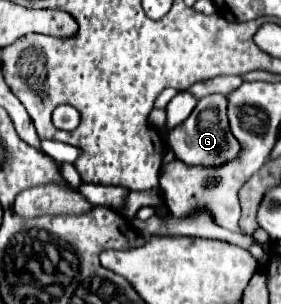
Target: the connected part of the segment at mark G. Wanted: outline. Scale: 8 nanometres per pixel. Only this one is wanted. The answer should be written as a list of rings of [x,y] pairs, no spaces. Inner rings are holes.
[[[207,95],[207,97],[199,99],[199,103],[193,109],[193,113],[189,115],[189,119],[183,121],[179,127],[171,129],[167,137],[169,137],[169,145],[175,153],[175,157],[187,165],[219,167],[223,163],[233,161],[241,151],[239,141],[229,131],[225,95]]]

